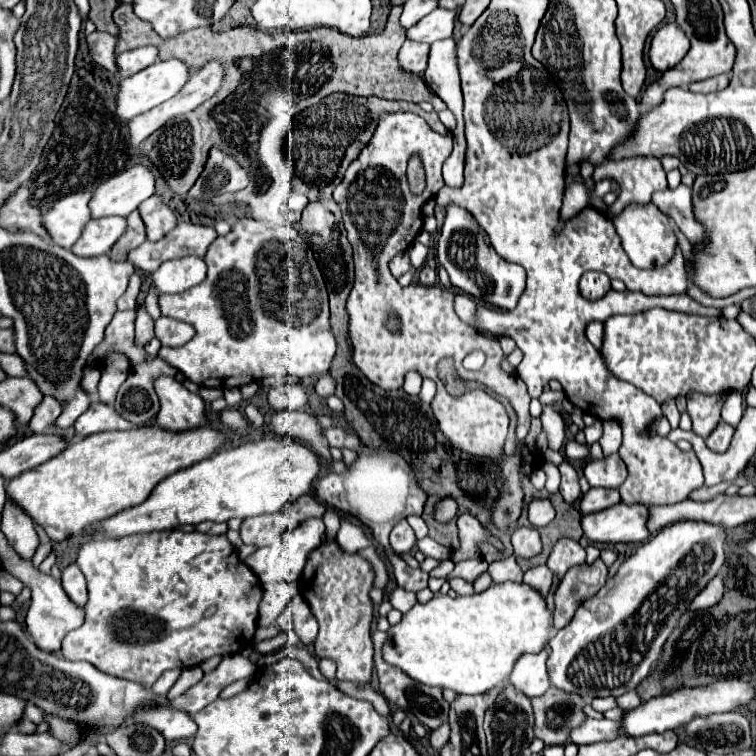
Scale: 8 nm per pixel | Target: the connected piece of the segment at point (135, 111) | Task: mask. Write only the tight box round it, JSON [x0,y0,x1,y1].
[115,60,189,120]

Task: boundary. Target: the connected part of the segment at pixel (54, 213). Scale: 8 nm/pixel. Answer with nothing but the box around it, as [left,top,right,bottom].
[43,192,91,248]

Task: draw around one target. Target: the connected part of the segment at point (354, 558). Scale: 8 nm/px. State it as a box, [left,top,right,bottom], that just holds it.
[299,540,373,686]

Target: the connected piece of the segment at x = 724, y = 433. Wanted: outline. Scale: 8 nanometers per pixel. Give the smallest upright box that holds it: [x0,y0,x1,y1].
[705,422,735,452]

